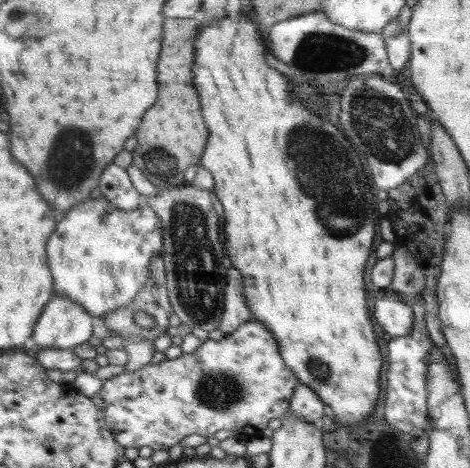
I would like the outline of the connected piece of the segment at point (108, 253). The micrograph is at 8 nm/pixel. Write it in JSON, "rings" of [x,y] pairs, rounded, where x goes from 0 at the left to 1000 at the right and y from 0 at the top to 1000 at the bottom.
{"rings":[[[191,421],[172,436],[162,436],[130,462],[130,474],[117,483],[100,517],[100,564],[113,596],[113,626],[157,641],[204,682],[223,675],[234,662],[279,650],[317,594],[319,556],[343,541],[345,489],[343,468],[309,434],[279,449],[249,444],[223,421]]]}

